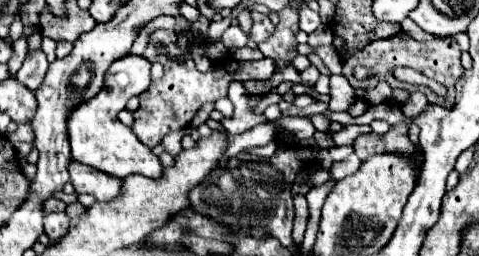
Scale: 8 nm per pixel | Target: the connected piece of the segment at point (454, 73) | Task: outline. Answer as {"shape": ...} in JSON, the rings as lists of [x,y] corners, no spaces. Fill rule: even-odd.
{"shape":[[[397,33],[393,37],[387,37],[387,39],[379,39],[379,41],[373,41],[369,43],[367,47],[363,47],[361,51],[357,51],[353,57],[345,59],[343,63],[343,75],[347,77],[347,80],[354,88],[360,88],[365,90],[372,90],[380,81],[386,81],[391,87],[407,87],[405,81],[399,81],[393,75],[393,69],[395,67],[411,67],[419,73],[423,73],[425,77],[431,77],[435,79],[437,83],[445,85],[447,89],[447,99],[453,101],[455,99],[455,81],[457,77],[461,77],[463,73],[463,65],[461,65],[461,49],[457,43],[453,43],[453,39],[435,39],[435,41],[427,41],[427,43],[421,43],[421,41],[415,41],[411,39],[409,35],[405,33]],[[357,65],[363,65],[367,69],[373,71],[373,75],[367,80],[358,81],[353,73],[353,69]]]}

